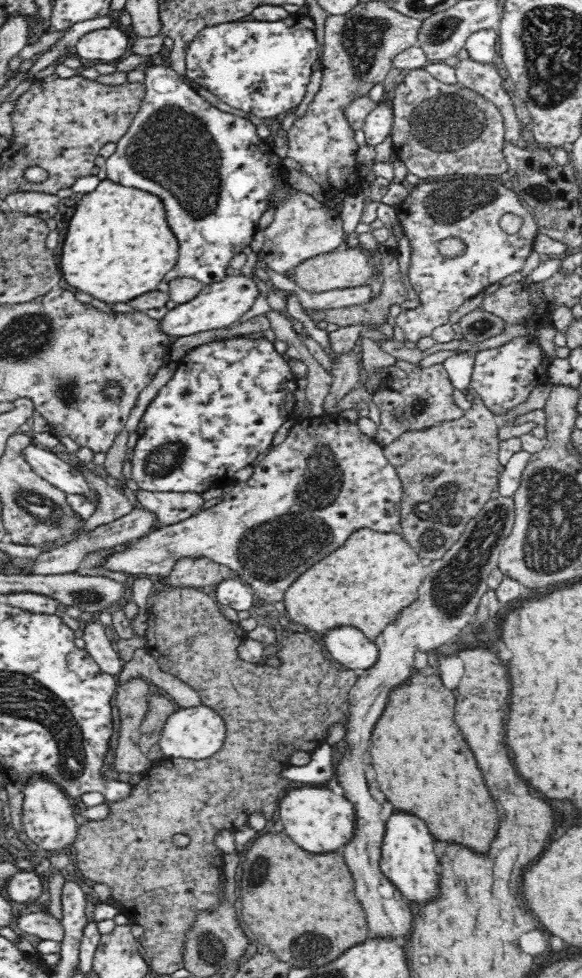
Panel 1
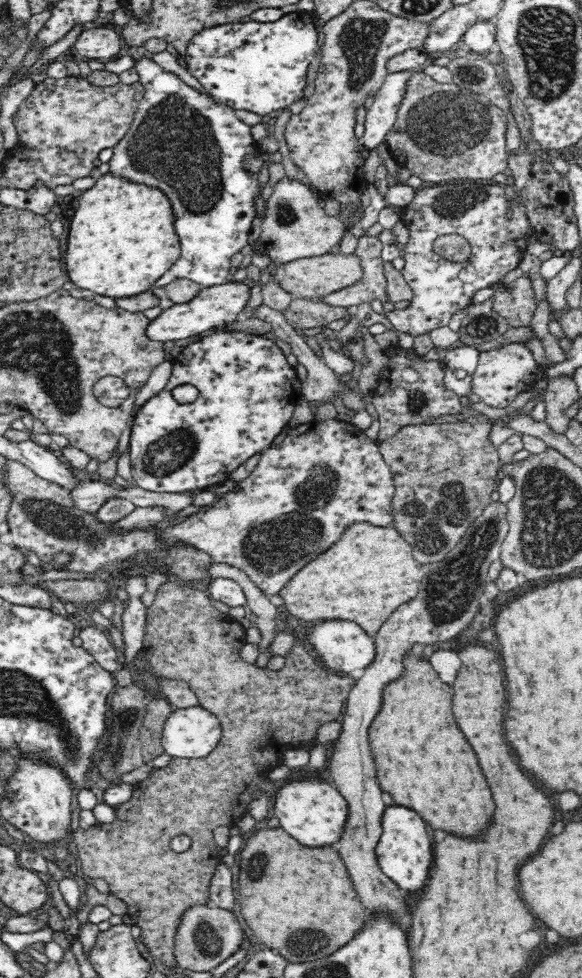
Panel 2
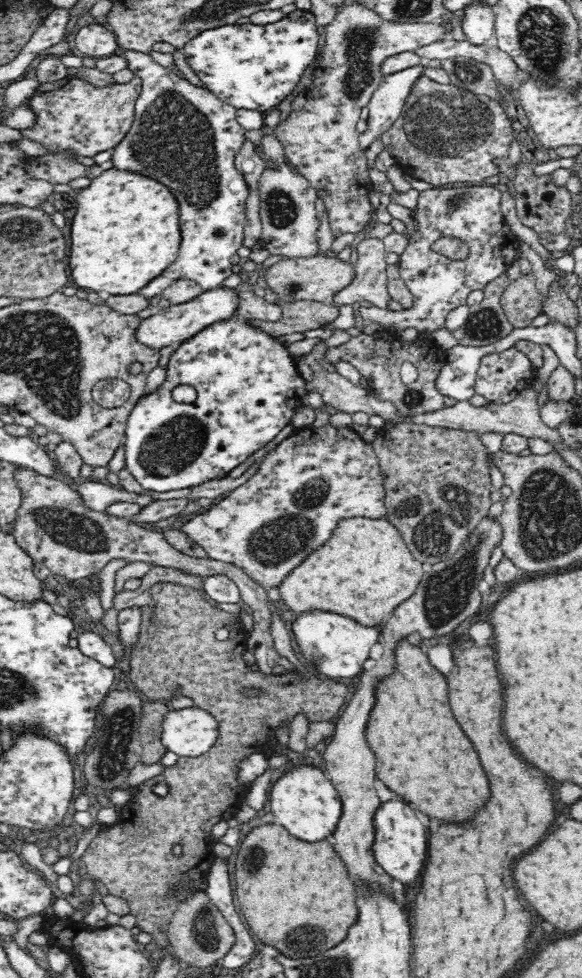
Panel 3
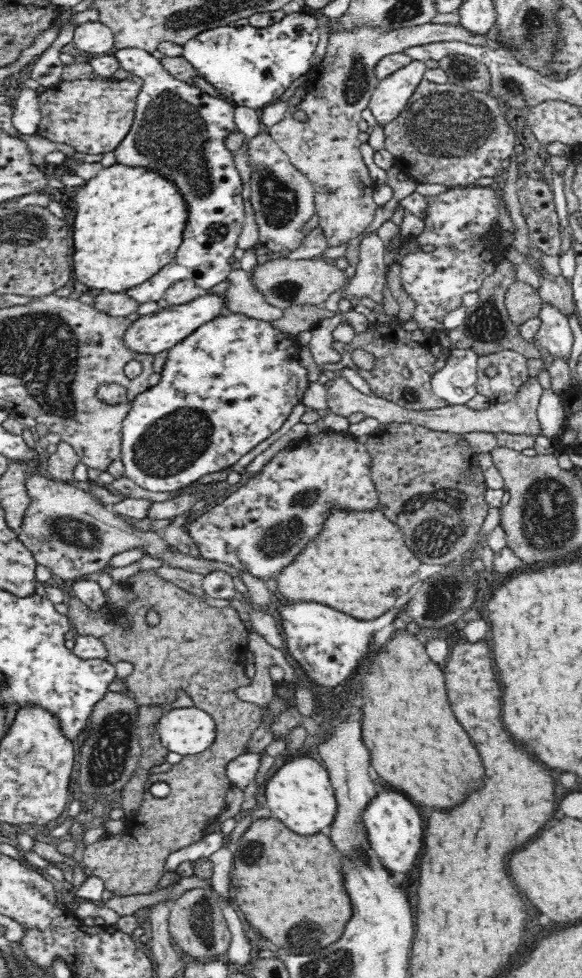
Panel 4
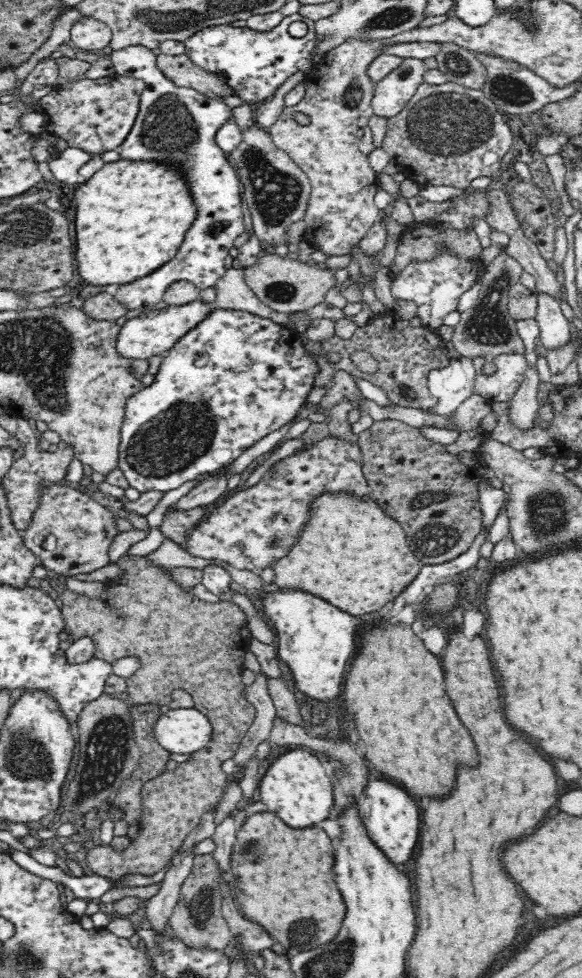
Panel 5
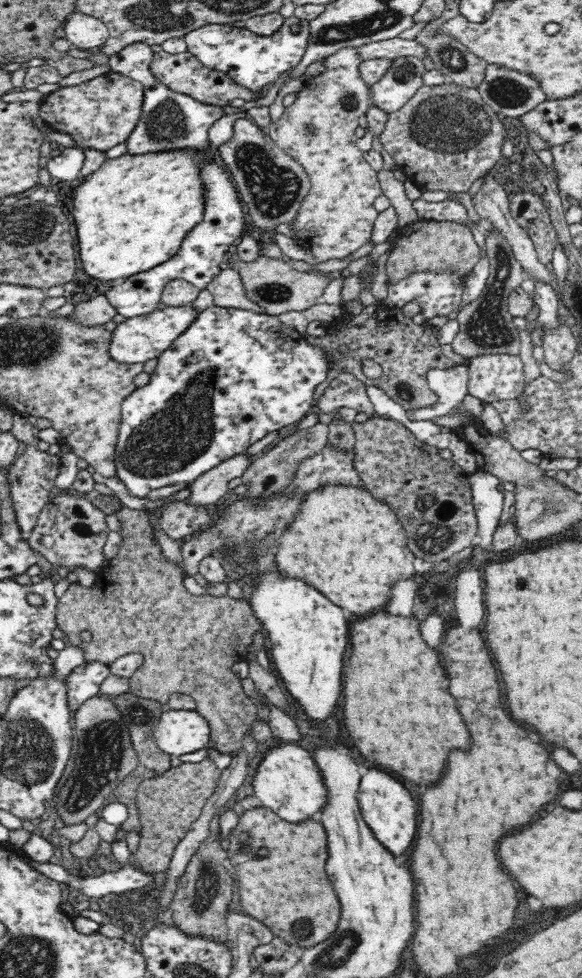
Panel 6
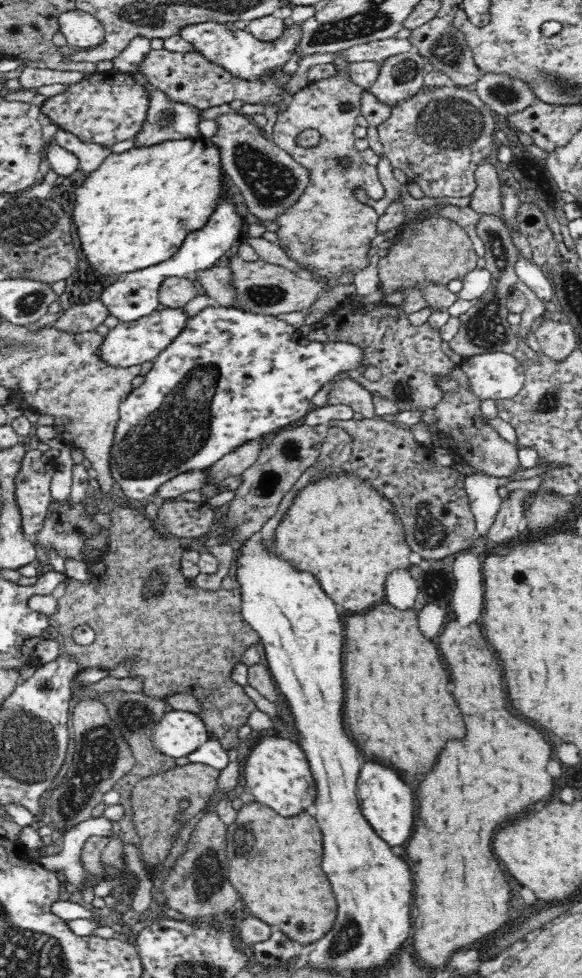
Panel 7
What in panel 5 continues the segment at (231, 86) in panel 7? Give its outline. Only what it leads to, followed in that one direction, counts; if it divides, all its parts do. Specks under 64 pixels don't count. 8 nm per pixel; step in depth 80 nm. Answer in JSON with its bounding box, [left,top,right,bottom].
[157,53,237,101]

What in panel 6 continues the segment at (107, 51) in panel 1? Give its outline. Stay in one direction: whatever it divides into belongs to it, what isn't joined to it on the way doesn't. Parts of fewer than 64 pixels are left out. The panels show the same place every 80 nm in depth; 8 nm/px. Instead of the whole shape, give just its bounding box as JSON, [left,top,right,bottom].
[63,10,109,50]

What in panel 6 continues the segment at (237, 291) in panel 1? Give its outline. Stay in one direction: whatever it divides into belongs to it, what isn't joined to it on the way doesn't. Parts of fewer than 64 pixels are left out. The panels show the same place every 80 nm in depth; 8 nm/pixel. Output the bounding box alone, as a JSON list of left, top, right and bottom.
[108,305,197,364]

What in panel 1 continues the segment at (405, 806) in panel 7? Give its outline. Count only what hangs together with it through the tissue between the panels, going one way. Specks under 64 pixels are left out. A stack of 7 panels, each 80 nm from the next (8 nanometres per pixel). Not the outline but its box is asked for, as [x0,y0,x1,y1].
[380,812,438,904]

